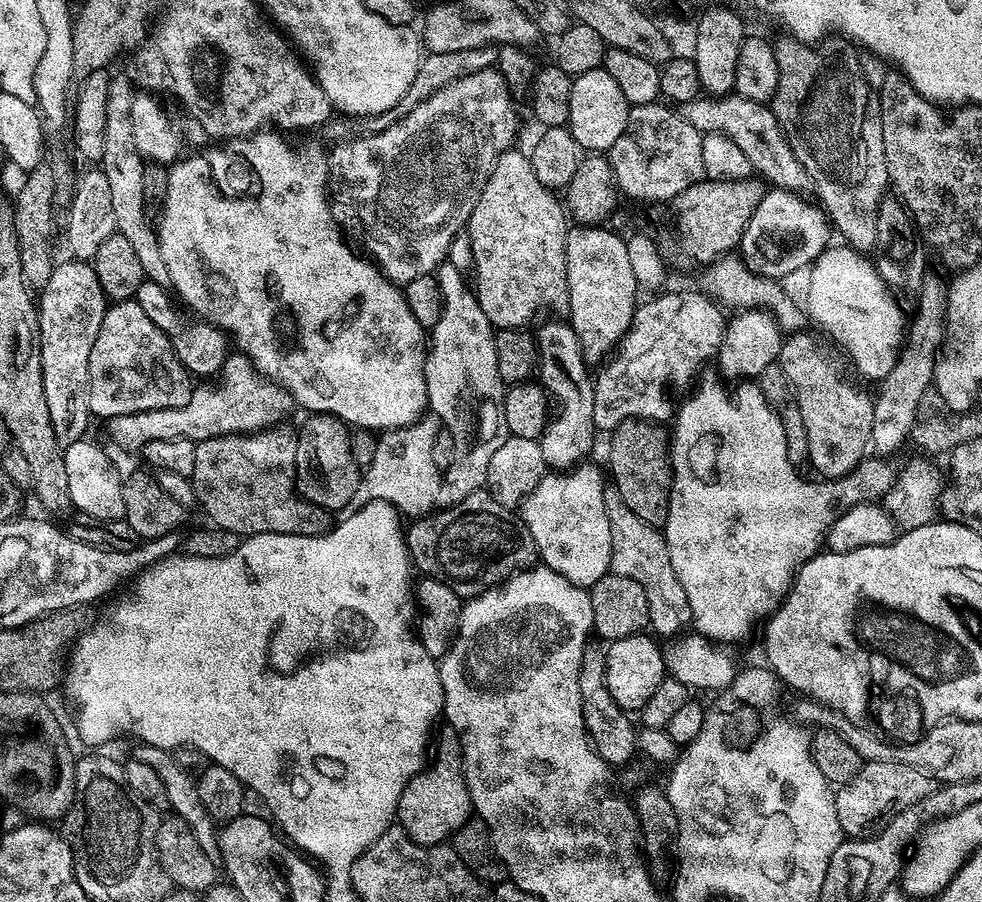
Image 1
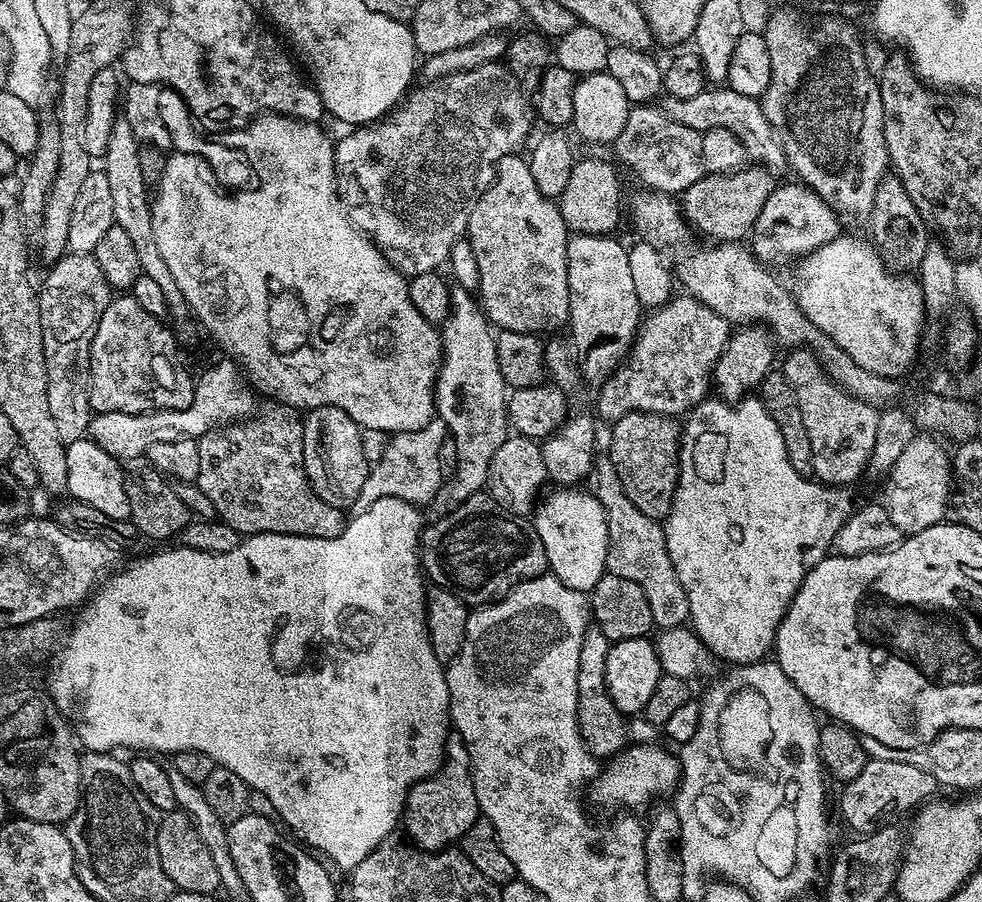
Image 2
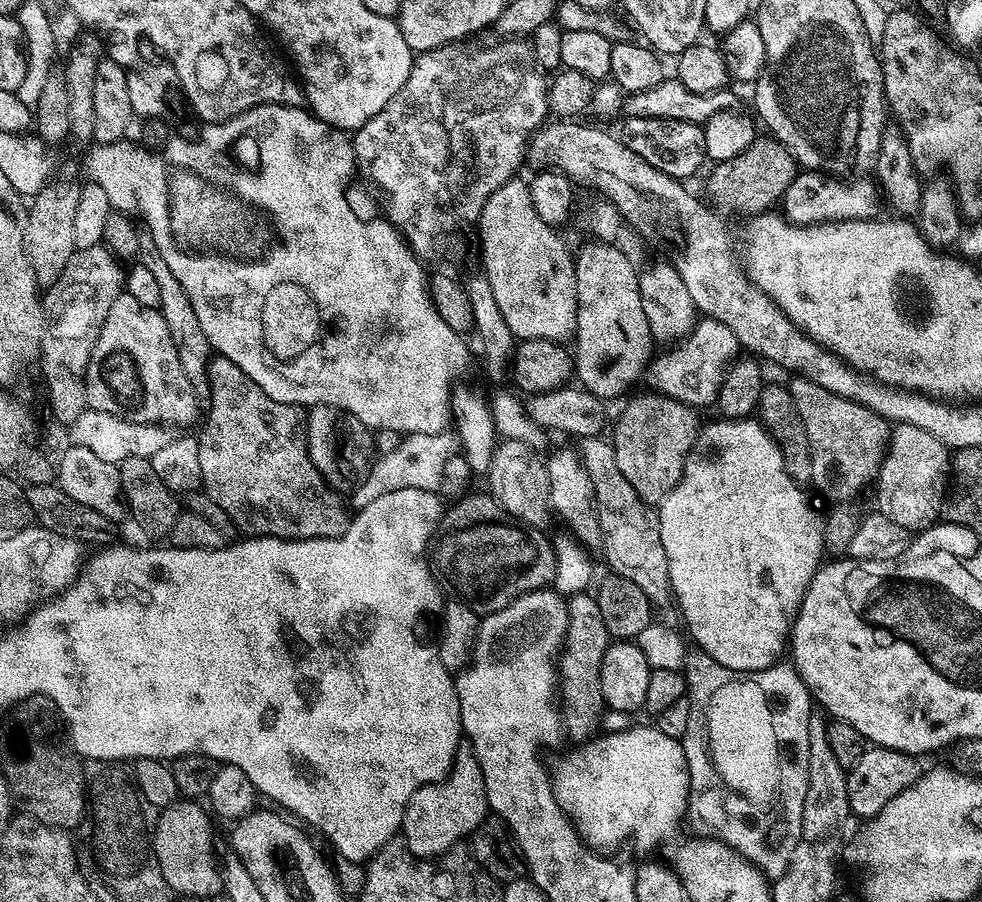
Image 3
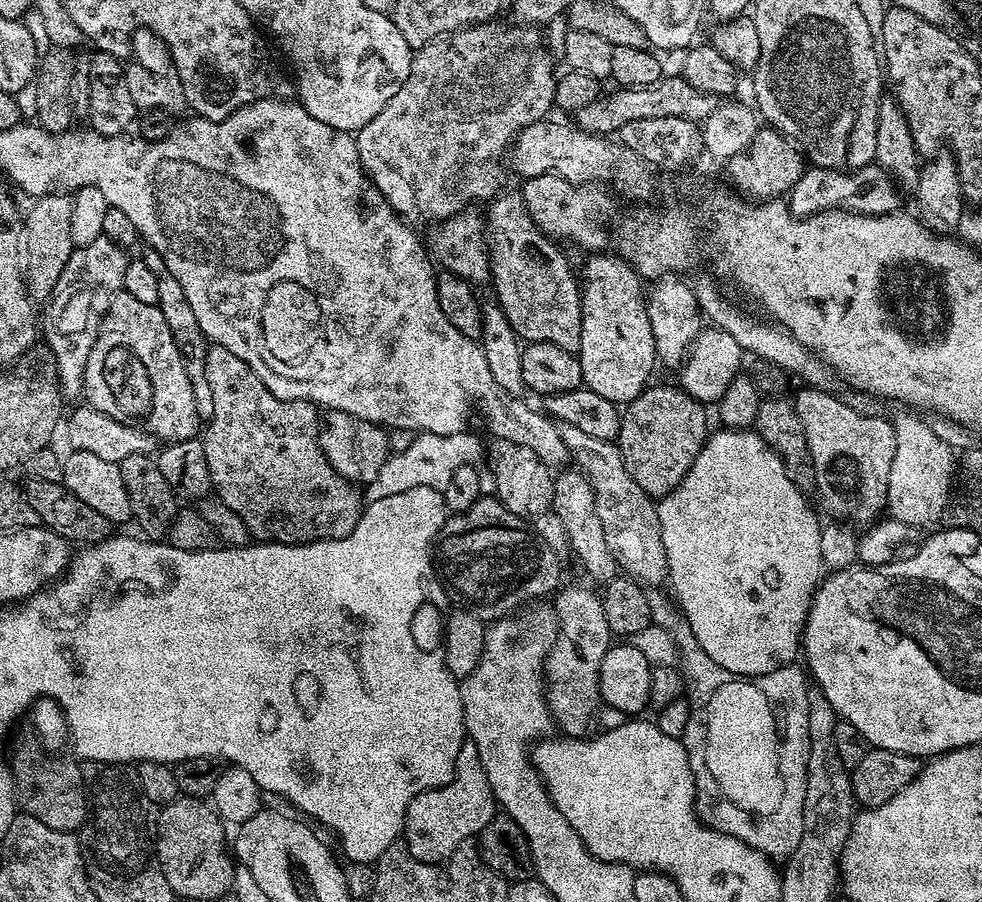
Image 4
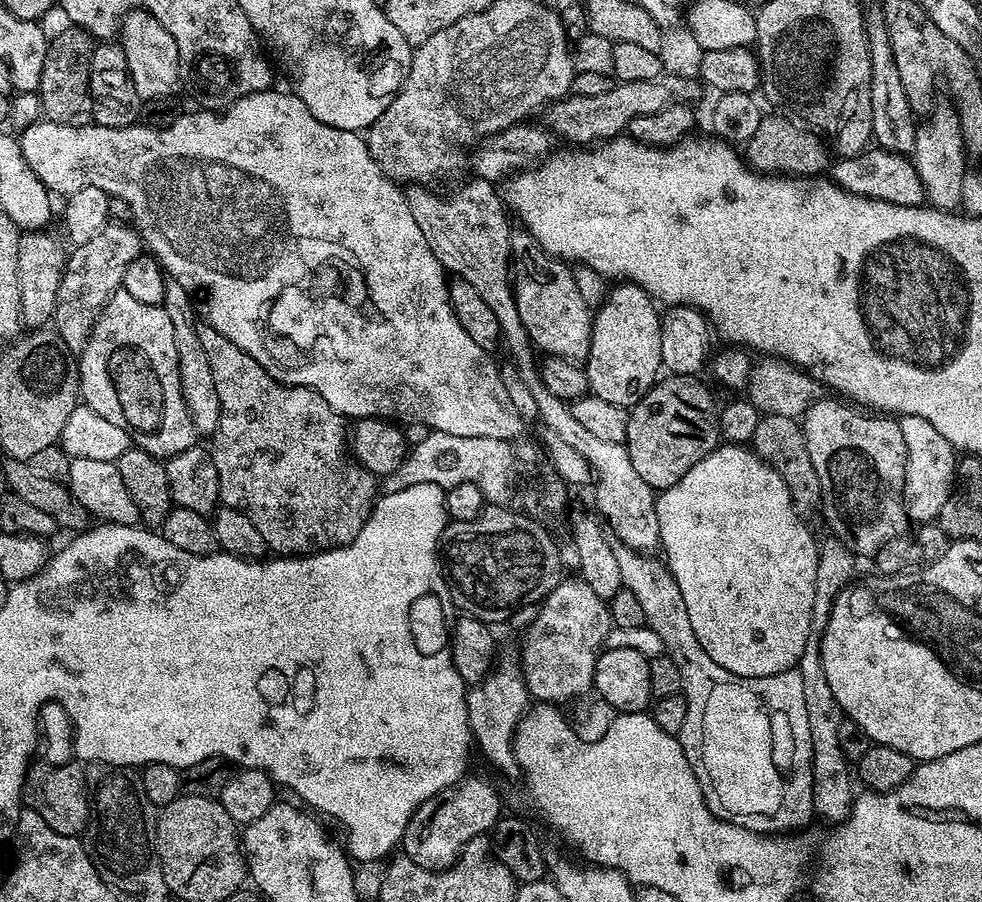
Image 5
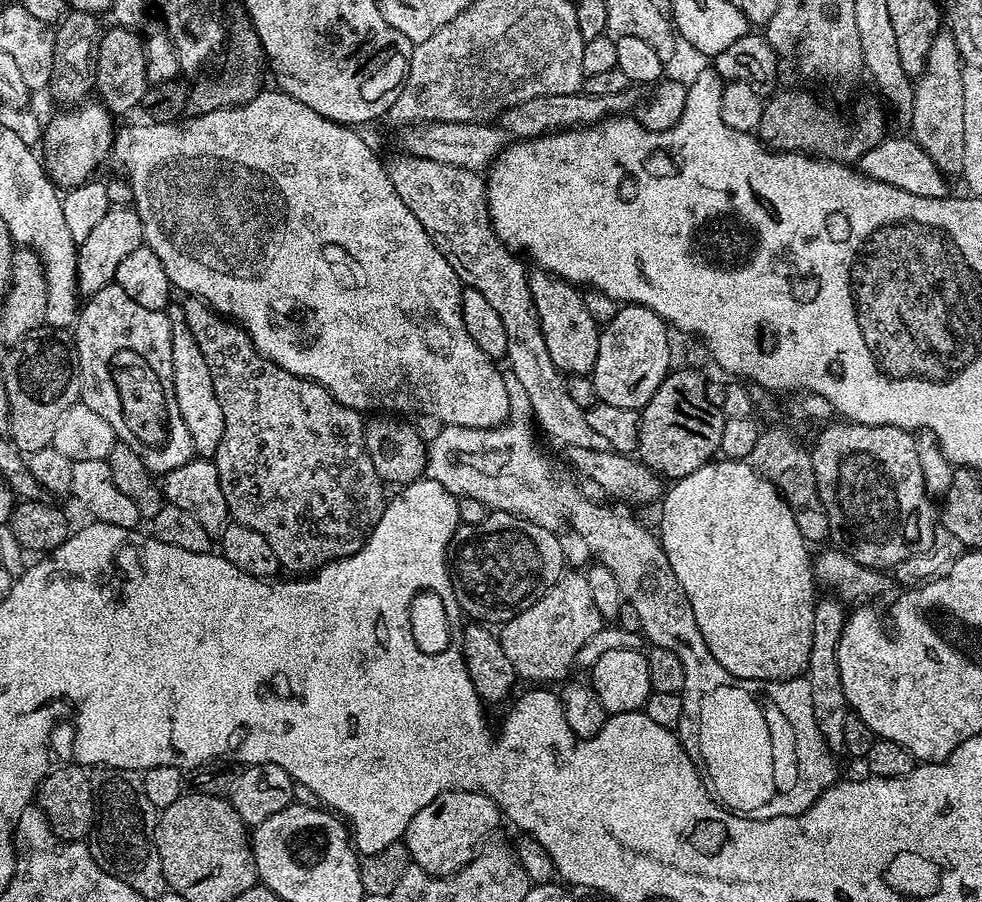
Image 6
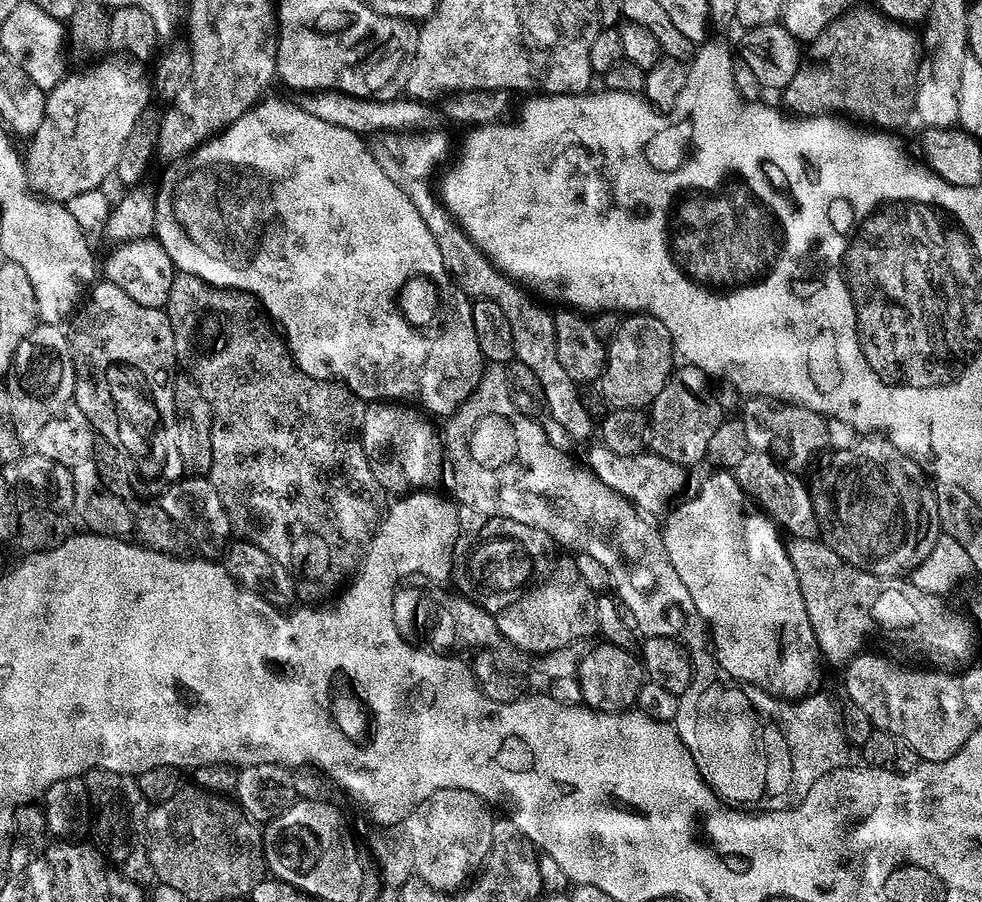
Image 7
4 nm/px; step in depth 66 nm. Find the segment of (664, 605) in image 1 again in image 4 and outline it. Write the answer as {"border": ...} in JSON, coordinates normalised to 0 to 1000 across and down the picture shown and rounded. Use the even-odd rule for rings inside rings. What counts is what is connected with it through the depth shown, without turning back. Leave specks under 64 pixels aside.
{"border":[[[570,470],[569,477],[585,514],[587,510],[586,518],[595,524],[605,543],[605,561],[609,561],[613,592],[617,592],[617,605],[621,605],[621,614],[625,614],[628,626],[656,650],[672,650],[672,646],[677,646],[680,643],[680,624],[678,610],[674,605],[669,555],[660,550],[658,543],[646,534],[646,530],[642,530],[630,496],[624,489],[601,486],[601,481],[579,470]]]}

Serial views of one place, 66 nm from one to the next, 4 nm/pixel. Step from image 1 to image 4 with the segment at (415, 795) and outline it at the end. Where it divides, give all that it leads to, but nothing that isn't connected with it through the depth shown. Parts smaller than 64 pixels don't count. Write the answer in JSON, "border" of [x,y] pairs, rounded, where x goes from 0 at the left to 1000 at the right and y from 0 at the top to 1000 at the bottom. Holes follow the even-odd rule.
{"border":[[[474,818],[470,831],[466,831],[460,865],[426,880],[418,889],[409,931],[422,951],[435,958],[446,958],[455,953],[466,937],[488,928],[490,920],[506,904],[507,892],[499,876],[499,863],[495,863],[491,840],[487,840],[487,827],[479,818]]]}

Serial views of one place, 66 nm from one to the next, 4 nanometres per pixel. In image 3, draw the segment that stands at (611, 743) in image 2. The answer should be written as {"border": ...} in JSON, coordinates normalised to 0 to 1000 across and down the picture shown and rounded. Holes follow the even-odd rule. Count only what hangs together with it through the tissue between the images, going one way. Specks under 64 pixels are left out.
{"border":[[[588,659],[581,662],[578,683],[578,708],[568,736],[572,753],[572,797],[577,819],[588,820],[588,826],[594,827],[608,819],[613,807],[617,782],[613,774],[613,738],[610,734],[619,720],[621,706],[606,660]]]}

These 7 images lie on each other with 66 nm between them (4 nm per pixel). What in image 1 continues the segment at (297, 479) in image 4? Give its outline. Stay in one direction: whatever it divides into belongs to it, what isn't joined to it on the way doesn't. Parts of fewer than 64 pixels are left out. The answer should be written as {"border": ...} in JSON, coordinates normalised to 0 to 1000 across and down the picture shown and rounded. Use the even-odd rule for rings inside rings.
{"border":[[[278,472],[267,479],[223,483],[201,491],[195,537],[203,562],[208,562],[219,584],[240,590],[246,596],[265,590],[329,594],[339,584],[334,564],[317,559],[301,540],[302,480],[289,473]]]}

